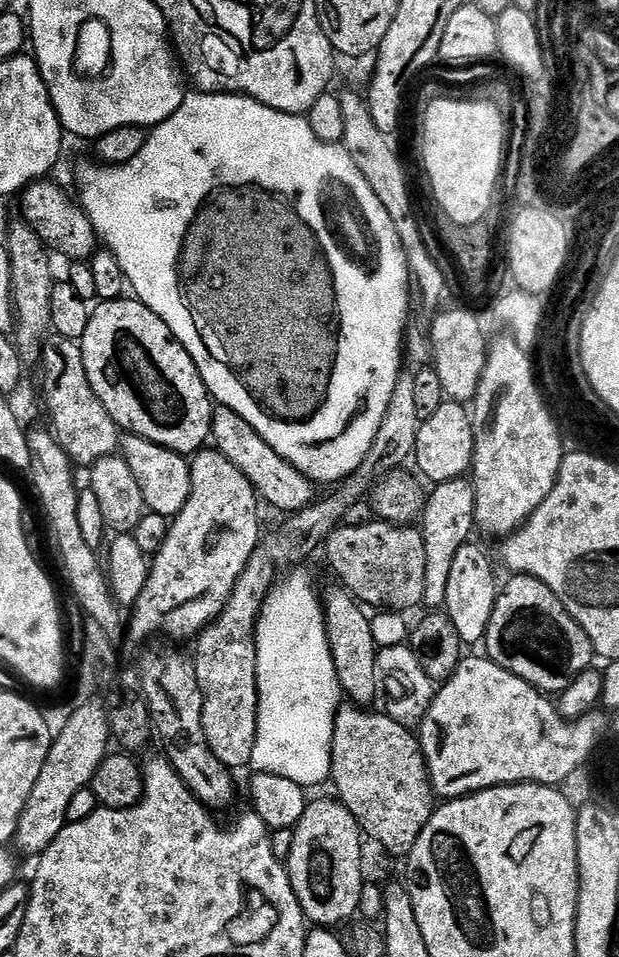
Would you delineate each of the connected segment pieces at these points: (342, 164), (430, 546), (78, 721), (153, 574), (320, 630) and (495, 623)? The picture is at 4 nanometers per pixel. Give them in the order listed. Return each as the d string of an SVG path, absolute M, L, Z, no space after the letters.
M192 90L185 95L182 106L178 106L178 110L173 116L155 125L147 133L142 150L138 150L138 154L134 158L130 158L130 162L105 168L100 166L95 167L79 169L79 203L90 218L97 237L103 243L104 240L108 243L105 244L107 251L111 252L116 257L117 263L120 264L127 287L131 290L133 288L136 291L133 292L135 299L146 305L154 314L158 314L158 318L162 318L162 322L166 322L166 326L172 331L176 341L190 354L194 366L200 372L202 382L208 388L208 395L212 397L213 401L217 405L234 410L234 414L242 414L242 418L246 418L249 426L263 438L266 446L270 446L274 450L274 454L286 458L286 462L290 462L290 466L294 466L303 476L310 478L313 484L317 486L323 486L323 484L332 484L331 486L339 485L341 482L347 480L353 472L359 470L366 458L366 454L370 454L370 446L374 446L374 438L378 434L378 426L382 426L382 418L386 418L386 410L390 406L390 398L394 394L396 383L400 381L402 375L400 360L402 364L402 349L406 344L406 325L410 320L410 314L408 318L410 277L406 254L400 245L394 223L391 222L390 216L386 212L386 207L382 206L382 203L379 202L377 195L374 194L374 190L370 188L369 182L363 177L362 172L358 170L358 166L354 164L354 160L344 148L343 143L328 143L318 139L303 115L279 112L244 95L224 95L222 93L204 93Z
M468 478L451 480L435 485L427 493L424 515L418 521L418 527L426 546L426 590L423 607L428 610L440 610L446 602L446 588L453 569L454 558L458 550L473 539L477 531L475 520L475 486Z
M96 702L77 707L66 730L53 739L52 748L42 766L42 774L38 774L34 790L30 790L30 798L22 810L14 837L15 847L20 847L32 858L39 858L43 854L66 825L66 806L70 806L78 790L91 785L98 766L109 755L108 742L110 733L105 709Z
M215 450L195 453L190 467L192 493L171 521L164 544L151 557L146 590L130 608L132 621L126 624L129 641L148 640L159 632L176 640L199 637L222 614L242 570L262 543L262 504L246 474Z
M300 570L289 571L287 573L289 576L285 580L283 577L269 592L268 599L265 600L264 606L260 610L260 620L256 624L256 697L258 698L258 706L256 707L256 741L254 742L251 767L256 772L278 774L278 778L290 778L290 782L298 782L301 788L311 790L315 784L320 784L323 780L327 781L331 774L332 739L334 738L336 714L342 705L342 693L334 670L334 658L330 654L330 642L324 625L324 606L321 593L318 588L316 592L316 584L312 581L310 573L296 571Z
M516 574L511 579L505 588L503 585L499 589L482 641L483 651L487 659L502 666L502 670L522 678L522 682L539 692L564 692L579 675L593 667L590 638L586 630L574 622L558 597L538 578Z

